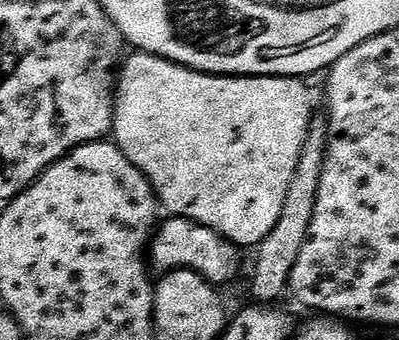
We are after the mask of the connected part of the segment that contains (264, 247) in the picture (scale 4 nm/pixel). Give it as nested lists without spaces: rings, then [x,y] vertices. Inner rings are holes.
[[[322,115],[311,116],[296,171],[292,171],[292,183],[288,183],[288,196],[284,199],[280,219],[276,219],[276,227],[272,227],[256,247],[255,253],[258,254],[254,257],[254,274],[250,277],[250,293],[255,302],[278,303],[282,293],[284,297],[290,288],[292,267],[296,267],[300,247],[304,247],[304,239],[308,239],[308,227],[312,227],[312,215],[316,215],[316,195],[320,195],[320,175],[324,175],[327,147],[328,121]]]

